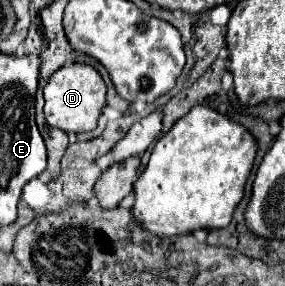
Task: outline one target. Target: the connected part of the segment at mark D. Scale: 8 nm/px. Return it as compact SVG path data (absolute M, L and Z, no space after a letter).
M69 64L59 68L43 88L45 120L49 126L63 132L89 132L97 126L101 108L105 106L105 82L101 74L89 64Z

